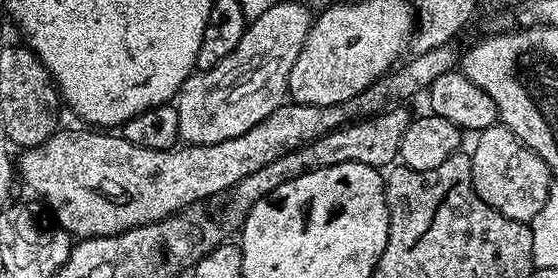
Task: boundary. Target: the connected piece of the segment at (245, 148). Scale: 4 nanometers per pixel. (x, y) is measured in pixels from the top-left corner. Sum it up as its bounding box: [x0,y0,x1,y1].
[19,44,458,239]

